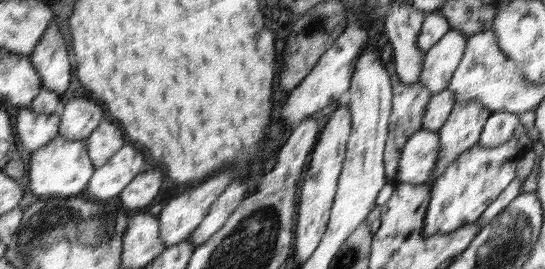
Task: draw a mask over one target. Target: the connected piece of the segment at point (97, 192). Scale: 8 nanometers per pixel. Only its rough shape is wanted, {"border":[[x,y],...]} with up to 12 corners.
{"border":[[130,143],[95,168],[88,195],[108,199],[140,174],[142,153]]}

